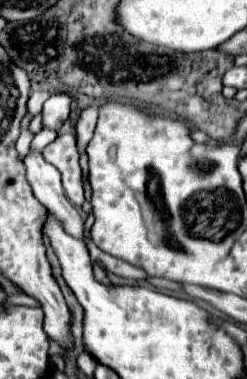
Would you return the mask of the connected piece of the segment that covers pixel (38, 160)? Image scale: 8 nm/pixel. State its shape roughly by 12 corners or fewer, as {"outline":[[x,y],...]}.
{"outline":[[41,152],[23,158],[35,198],[83,240],[83,218]]}

